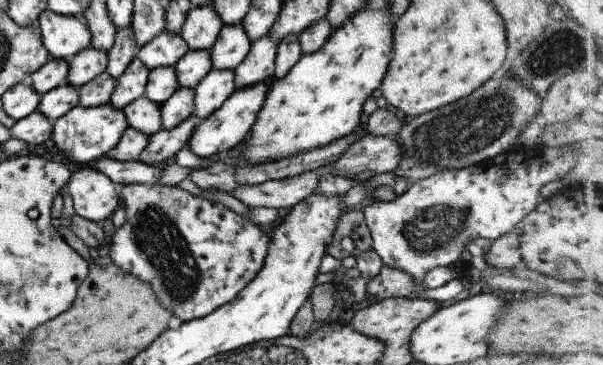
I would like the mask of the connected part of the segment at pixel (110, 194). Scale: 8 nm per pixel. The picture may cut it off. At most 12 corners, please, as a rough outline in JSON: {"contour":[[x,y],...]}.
{"contour":[[73,168],[64,190],[73,213],[92,222],[119,205],[115,183]]}

